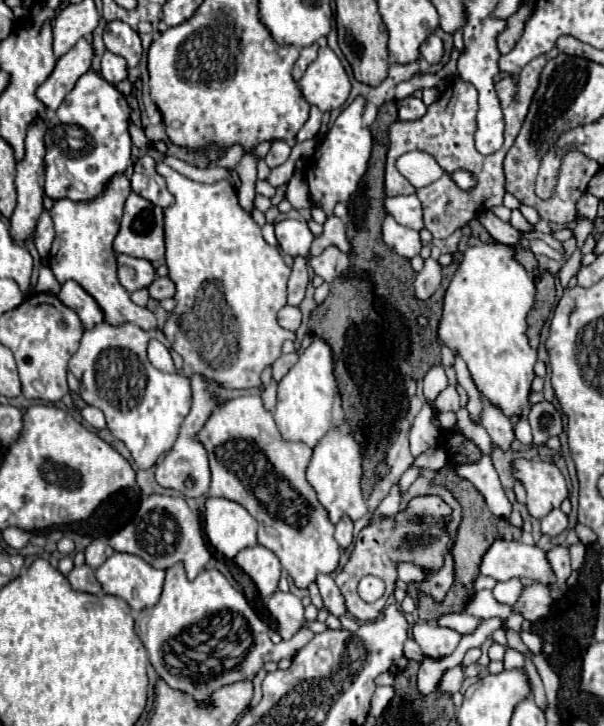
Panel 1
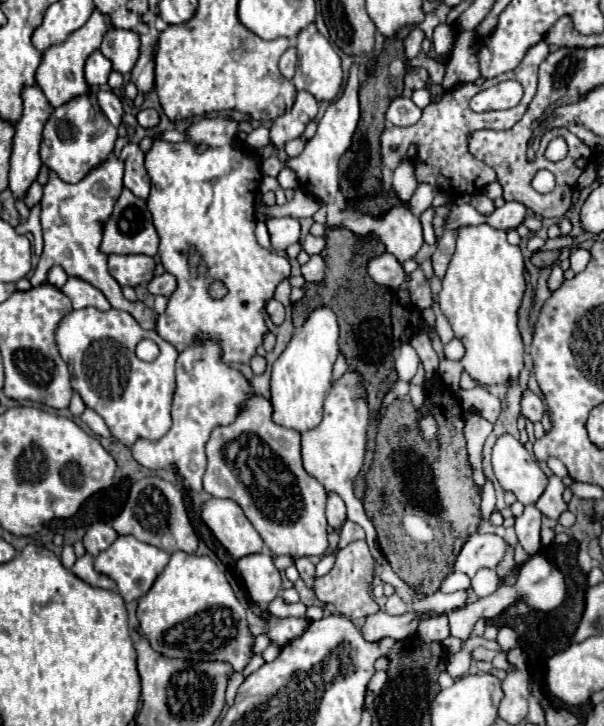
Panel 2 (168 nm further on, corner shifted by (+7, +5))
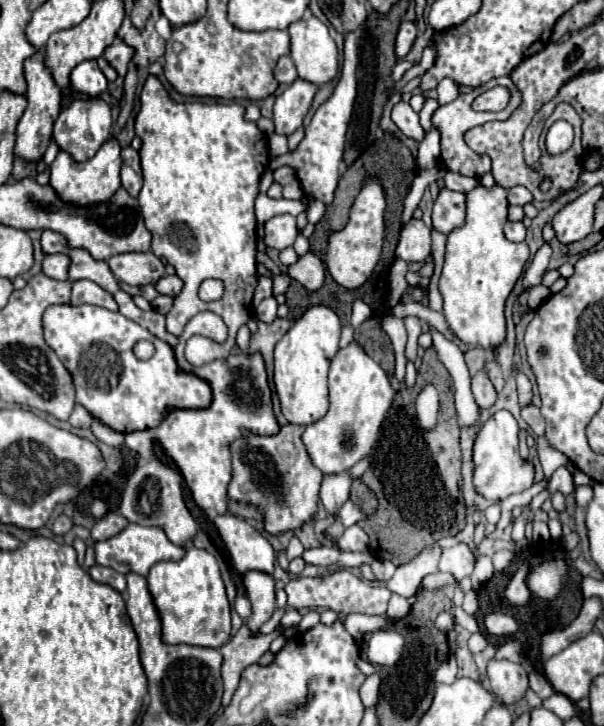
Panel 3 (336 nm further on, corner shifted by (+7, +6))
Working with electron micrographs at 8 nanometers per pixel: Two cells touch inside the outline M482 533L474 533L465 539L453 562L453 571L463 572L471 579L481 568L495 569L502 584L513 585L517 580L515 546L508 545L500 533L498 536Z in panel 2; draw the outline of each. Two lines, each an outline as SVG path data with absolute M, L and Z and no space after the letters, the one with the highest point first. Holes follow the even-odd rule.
M474 533L465 539L453 562L453 571L463 572L471 579L481 568L496 569L508 544L500 533L498 536L482 533Z
M507 545L504 557L496 566L496 573L502 579L502 584L509 583L513 585L517 580L517 573L515 573L516 562L514 562L514 547Z

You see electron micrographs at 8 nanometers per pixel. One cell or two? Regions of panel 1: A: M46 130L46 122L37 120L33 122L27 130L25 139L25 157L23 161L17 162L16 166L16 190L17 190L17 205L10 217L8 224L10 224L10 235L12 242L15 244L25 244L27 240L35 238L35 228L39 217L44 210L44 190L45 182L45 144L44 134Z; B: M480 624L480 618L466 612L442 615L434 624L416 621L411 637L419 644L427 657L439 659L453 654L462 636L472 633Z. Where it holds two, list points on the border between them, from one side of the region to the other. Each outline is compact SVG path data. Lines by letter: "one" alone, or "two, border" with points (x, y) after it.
A: one
B: two, border (435, 623), (454, 628), (461, 636)

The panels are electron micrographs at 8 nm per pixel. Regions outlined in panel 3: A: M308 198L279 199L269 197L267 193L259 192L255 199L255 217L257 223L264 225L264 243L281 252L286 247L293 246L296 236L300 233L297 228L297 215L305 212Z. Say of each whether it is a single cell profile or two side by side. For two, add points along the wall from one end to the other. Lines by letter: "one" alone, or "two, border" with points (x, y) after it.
A: two, border (296, 217), (288, 213), (276, 214), (264, 225)

